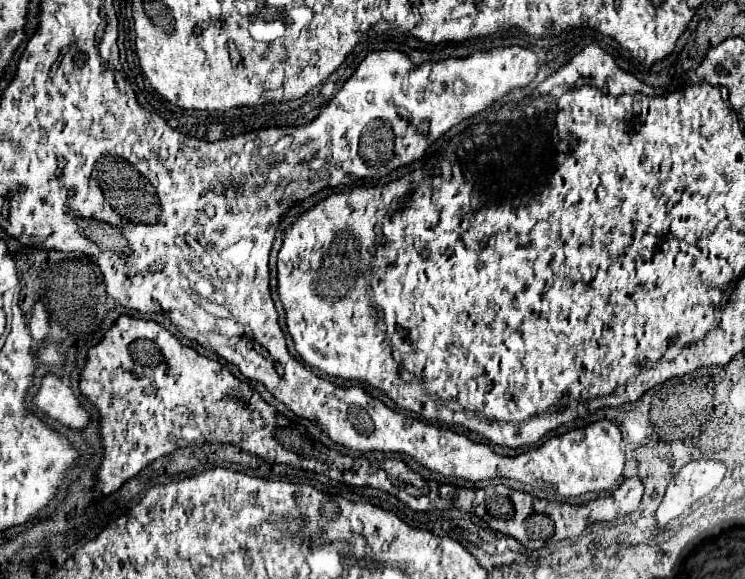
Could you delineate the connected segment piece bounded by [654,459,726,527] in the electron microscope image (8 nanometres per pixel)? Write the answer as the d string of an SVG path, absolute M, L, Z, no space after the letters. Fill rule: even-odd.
M698 459L684 465L670 481L662 503L656 509L656 523L664 527L668 521L680 517L694 501L710 493L724 479L726 465L720 461Z

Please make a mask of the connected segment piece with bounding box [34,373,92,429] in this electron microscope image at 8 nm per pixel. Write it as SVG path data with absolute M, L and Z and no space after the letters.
M52 373L44 377L44 383L34 399L34 405L50 419L60 421L62 425L68 425L72 429L84 429L92 419L90 409L84 407L80 399L74 395L70 381L60 379Z

